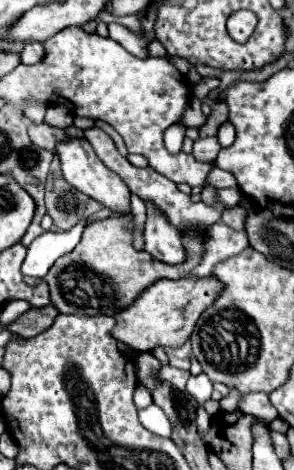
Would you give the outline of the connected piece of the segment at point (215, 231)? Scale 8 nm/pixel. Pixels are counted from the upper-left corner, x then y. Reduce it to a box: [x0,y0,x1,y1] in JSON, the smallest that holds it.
[190,223,248,279]

